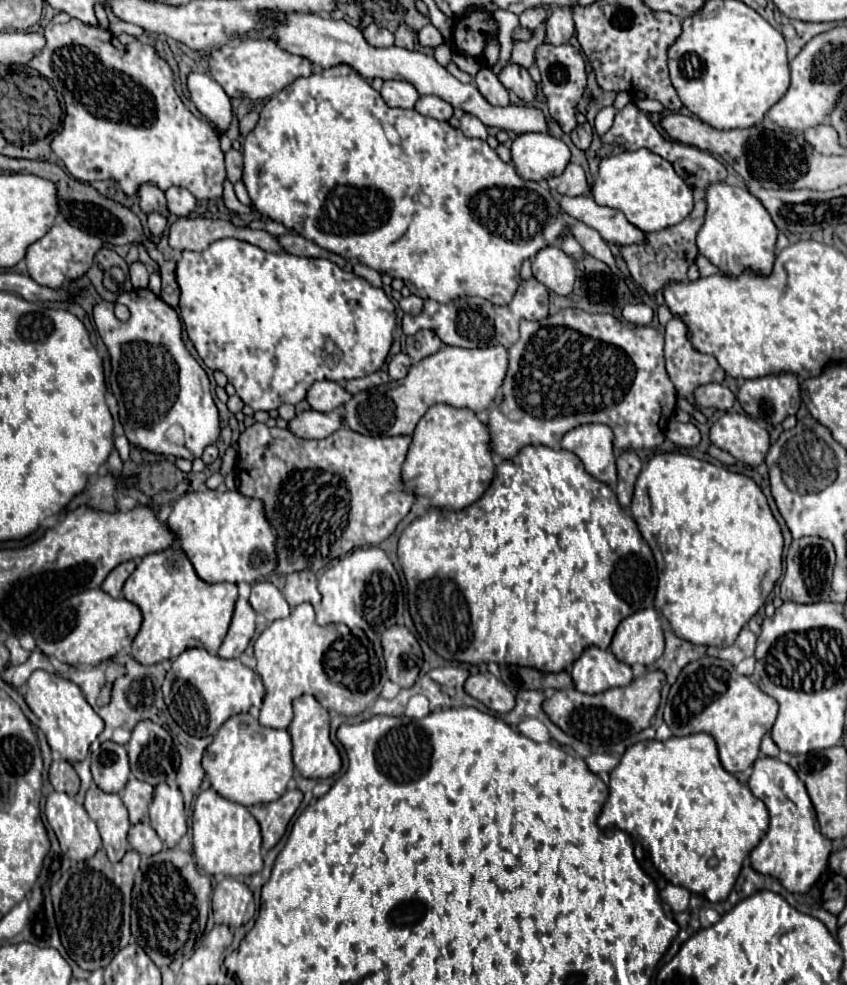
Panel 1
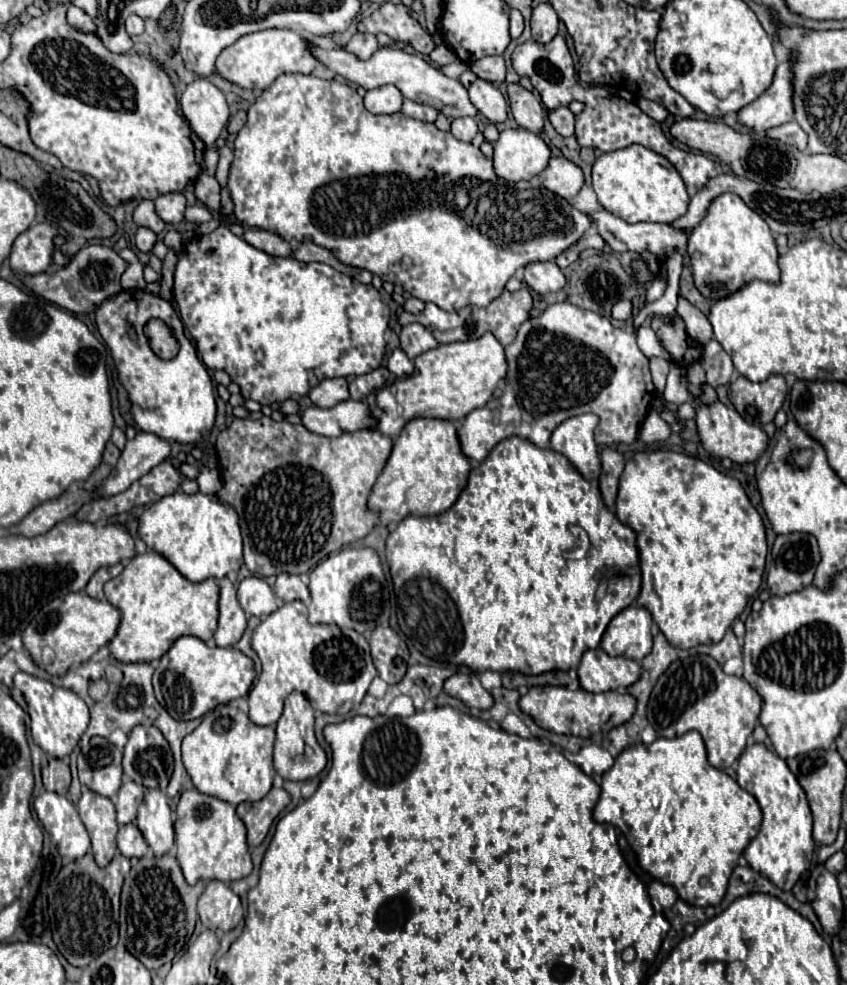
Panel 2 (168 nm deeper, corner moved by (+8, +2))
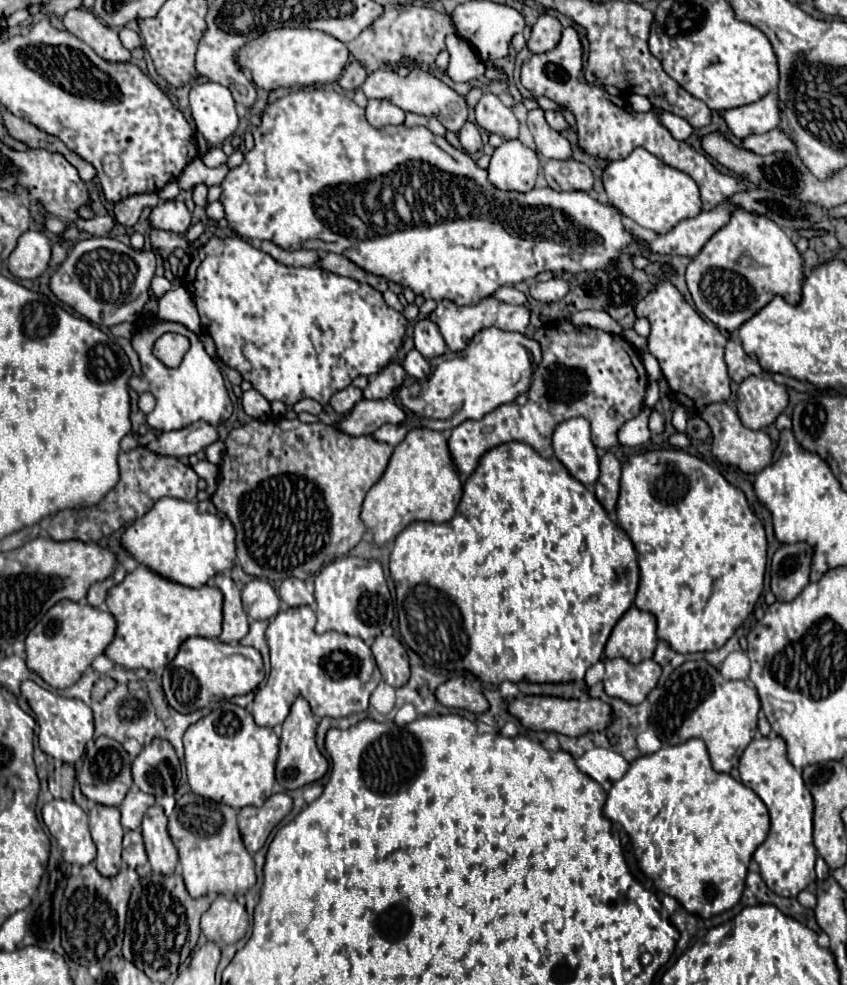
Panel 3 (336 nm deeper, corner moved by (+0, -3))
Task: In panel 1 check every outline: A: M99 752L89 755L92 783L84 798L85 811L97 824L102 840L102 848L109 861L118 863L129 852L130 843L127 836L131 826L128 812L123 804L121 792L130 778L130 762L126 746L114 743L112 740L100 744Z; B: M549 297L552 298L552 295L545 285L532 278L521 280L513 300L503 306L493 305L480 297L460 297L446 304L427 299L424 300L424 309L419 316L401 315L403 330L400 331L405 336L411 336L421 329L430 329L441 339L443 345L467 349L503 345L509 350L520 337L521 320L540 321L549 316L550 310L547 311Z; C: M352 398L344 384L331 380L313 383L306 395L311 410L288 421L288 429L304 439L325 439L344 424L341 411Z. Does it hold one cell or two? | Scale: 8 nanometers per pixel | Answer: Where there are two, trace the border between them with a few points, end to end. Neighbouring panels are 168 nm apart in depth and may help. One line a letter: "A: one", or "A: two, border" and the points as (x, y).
A: two, border (92, 782), (106, 792), (120, 794)
B: one
C: two, border (311, 408), (322, 412), (338, 410)

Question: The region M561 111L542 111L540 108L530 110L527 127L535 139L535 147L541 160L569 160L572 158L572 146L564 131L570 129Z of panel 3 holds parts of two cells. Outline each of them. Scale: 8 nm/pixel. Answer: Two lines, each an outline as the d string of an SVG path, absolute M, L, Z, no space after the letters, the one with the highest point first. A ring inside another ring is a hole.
M540 108L530 110L527 116L527 127L535 139L535 147L541 160L569 160L572 158L572 146L565 135L553 130L547 124L544 111Z
M544 111L544 116L547 124L553 128L553 130L557 130L557 132L563 133L564 131L568 131L570 129L568 122L566 122L561 111Z

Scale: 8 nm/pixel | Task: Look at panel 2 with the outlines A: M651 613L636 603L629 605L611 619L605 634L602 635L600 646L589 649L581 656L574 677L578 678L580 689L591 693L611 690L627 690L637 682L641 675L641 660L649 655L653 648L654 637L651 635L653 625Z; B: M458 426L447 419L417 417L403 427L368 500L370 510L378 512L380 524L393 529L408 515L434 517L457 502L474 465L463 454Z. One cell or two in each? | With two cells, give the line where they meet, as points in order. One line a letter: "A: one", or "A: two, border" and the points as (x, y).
A: two, border (600, 645), (610, 656), (626, 656), (639, 662)
B: one

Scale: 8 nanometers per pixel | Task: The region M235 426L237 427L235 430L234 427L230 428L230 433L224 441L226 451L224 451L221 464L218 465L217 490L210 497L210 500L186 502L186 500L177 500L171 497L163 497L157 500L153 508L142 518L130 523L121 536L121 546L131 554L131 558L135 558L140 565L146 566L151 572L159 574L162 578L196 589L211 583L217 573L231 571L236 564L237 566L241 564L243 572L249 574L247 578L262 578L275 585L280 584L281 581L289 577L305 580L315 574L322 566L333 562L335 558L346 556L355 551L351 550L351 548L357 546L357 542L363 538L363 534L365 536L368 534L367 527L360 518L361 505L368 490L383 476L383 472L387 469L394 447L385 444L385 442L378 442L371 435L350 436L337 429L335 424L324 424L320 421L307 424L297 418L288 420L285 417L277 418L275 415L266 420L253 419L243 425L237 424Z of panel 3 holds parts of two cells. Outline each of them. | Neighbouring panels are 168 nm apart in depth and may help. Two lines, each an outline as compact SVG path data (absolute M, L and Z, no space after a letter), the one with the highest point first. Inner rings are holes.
M275 415L266 420L253 419L243 425L237 424L235 426L237 427L235 430L234 427L230 428L230 433L224 441L226 451L224 451L221 464L218 465L219 478L217 490L210 497L210 502L219 513L224 514L231 521L231 525L236 532L236 564L237 566L241 564L243 572L249 574L247 578L262 578L275 585L280 584L281 581L289 577L305 580L312 574L315 574L322 566L333 562L335 558L346 556L355 551L351 550L351 548L357 546L357 542L363 538L363 534L365 536L368 534L367 527L360 518L361 505L368 490L383 476L383 472L387 469L387 464L393 455L394 447L391 447L390 444L385 444L385 442L378 442L371 435L350 436L337 429L335 424L324 424L320 421L307 424L297 418L288 420L285 417L277 418Z
M163 497L145 516L128 525L120 542L131 558L151 572L196 589L211 583L217 573L229 572L236 566L235 536L231 521L210 500L186 502Z

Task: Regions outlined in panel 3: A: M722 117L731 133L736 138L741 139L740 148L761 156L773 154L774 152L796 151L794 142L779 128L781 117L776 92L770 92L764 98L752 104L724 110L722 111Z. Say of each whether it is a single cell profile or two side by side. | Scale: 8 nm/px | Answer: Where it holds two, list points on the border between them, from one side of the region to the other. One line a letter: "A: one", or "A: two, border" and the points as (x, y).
A: two, border (778, 127), (763, 133), (745, 135), (741, 139)

